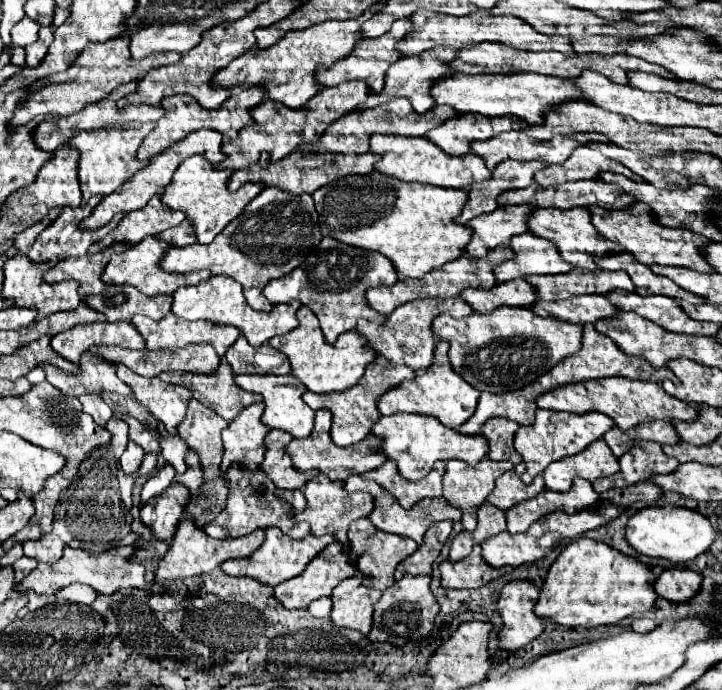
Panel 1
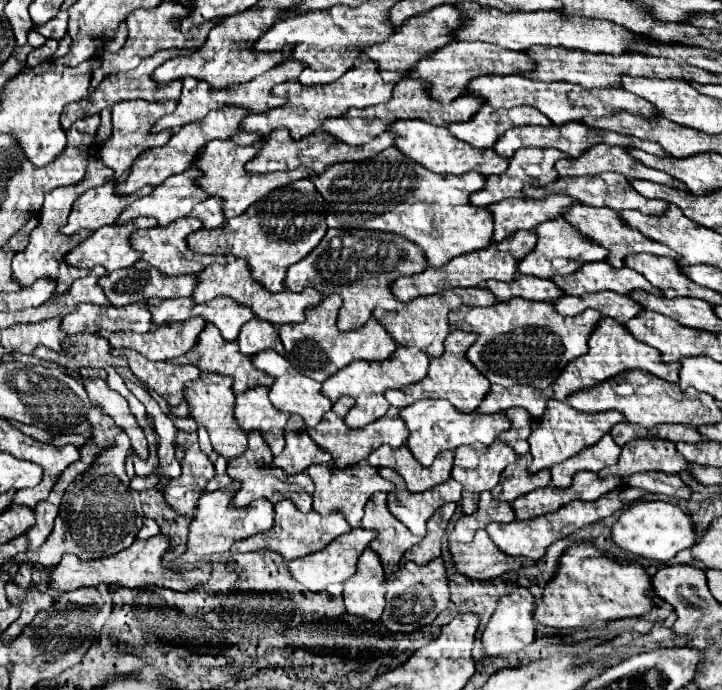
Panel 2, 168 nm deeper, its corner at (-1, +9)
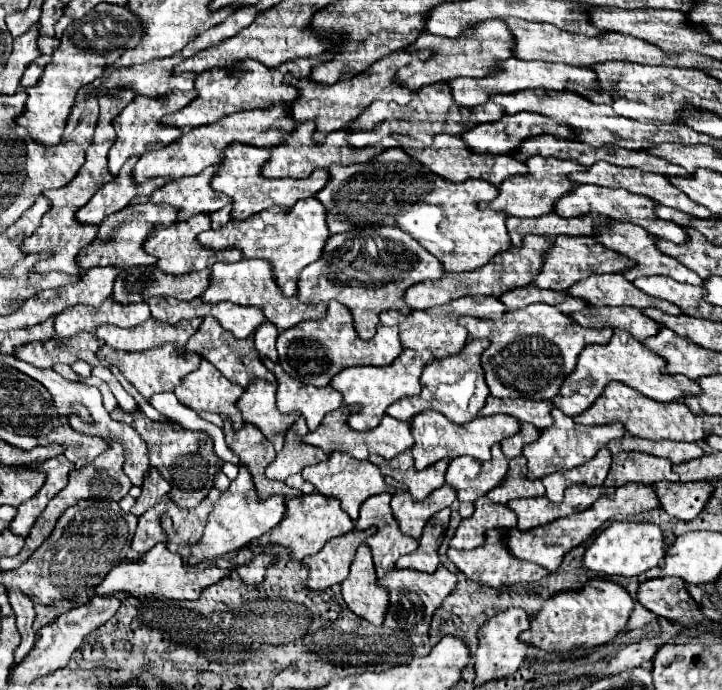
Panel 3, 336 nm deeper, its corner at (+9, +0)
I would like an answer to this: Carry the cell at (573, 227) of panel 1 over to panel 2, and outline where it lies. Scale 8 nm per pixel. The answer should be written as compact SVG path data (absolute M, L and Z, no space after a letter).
M573 205L571 209L567 209L567 221L571 221L571 225L575 225L575 229L579 229L581 233L587 233L587 237L591 237L591 241L599 241L599 245L603 245L605 249L609 249L611 259L607 259L609 265L615 265L615 269L621 269L625 265L625 259L633 253L649 253L649 255L659 255L659 257L671 257L671 259L679 259L679 255L675 251L671 251L669 247L651 241L649 237L645 237L643 233L639 233L637 229L631 229L617 211L607 209L607 207L589 207L589 205Z

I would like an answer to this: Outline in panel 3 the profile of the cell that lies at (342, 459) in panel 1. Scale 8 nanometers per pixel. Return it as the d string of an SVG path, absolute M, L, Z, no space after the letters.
M341 406L341 408L333 410L333 412L329 412L323 418L321 426L315 432L309 432L305 436L305 442L321 448L325 454L331 454L331 452L339 450L339 452L351 454L357 460L363 460L363 458L367 458L371 454L379 454L379 456L389 460L389 458L395 458L397 454L401 454L401 452L405 452L405 450L409 450L413 446L413 436L411 436L411 430L409 430L409 422L401 422L401 420L391 418L391 416L383 416L383 420L381 420L381 424L377 428L367 430L367 432L355 432L355 430L351 430L347 426L347 416L353 410L355 410L353 406Z

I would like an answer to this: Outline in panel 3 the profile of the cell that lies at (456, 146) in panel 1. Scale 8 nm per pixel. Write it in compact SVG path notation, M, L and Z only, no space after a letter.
M519 112L513 116L503 116L497 122L483 122L467 132L463 132L459 138L469 146L469 150L473 150L475 154L509 154L515 148L519 148L519 142L527 136L537 136L537 134L551 134L562 136L562 138L574 139L574 128L566 122L553 122L547 120L543 116L531 114L531 112Z

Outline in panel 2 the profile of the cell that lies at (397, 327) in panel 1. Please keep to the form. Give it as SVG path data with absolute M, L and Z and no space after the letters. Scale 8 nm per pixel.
M451 289L447 293L441 295L431 295L431 297L417 297L415 301L407 303L401 311L393 311L393 313L375 313L377 321L381 321L387 331L393 335L393 339L399 345L409 345L409 347L419 347L423 349L427 355L439 357L443 355L443 341L449 335L451 327L449 327L449 319L447 315L455 309L459 309L461 305L481 305L481 307L489 307L493 305L497 299L489 289Z

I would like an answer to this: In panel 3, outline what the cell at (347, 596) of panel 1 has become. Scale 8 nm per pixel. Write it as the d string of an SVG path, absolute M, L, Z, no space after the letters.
M367 544L359 546L351 564L351 572L341 584L341 596L353 614L369 620L375 626L381 626L389 608L389 596L387 590L377 584L373 558Z

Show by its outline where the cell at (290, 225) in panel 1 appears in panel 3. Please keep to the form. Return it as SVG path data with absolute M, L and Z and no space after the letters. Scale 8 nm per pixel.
M317 198L301 200L293 206L293 210L281 210L281 206L273 206L269 210L261 210L261 214L253 214L247 220L229 220L219 230L207 230L197 236L201 246L219 250L241 250L243 258L263 258L273 266L273 276L277 286L285 296L295 296L299 272L315 262L329 238L329 230L325 226L325 208Z

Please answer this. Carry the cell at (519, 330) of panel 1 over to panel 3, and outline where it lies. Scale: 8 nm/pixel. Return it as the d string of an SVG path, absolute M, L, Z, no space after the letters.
M531 304L521 310L505 312L499 320L461 316L459 322L467 328L469 338L487 338L491 342L481 354L481 366L491 396L497 398L553 398L563 380L575 370L581 350L589 344L607 344L613 334L609 326L601 330L583 328L547 304Z

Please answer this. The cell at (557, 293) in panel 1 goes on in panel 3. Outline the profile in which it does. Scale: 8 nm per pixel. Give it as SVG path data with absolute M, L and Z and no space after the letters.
M597 274L589 276L567 290L573 298L581 298L587 302L589 308L603 308L603 306L657 306L667 314L679 314L681 310L665 300L657 300L643 290L637 290L629 280L621 274Z

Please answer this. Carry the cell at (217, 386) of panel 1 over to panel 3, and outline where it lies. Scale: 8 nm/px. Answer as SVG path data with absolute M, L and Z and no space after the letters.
M205 316L199 330L185 344L185 350L201 354L201 358L211 362L221 374L225 374L225 378L229 378L229 382L237 382L241 388L247 388L249 382L253 382L253 378L275 382L275 376L261 364L261 358L259 358L257 350L253 348L253 340L251 338L247 338L247 340L233 338L227 330L221 328L221 324L213 316Z

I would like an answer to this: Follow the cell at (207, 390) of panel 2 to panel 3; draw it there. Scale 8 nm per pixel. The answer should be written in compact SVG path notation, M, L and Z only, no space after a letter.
M201 362L201 366L187 374L181 386L177 386L175 396L181 404L201 412L215 412L221 418L231 420L233 430L241 430L243 420L235 402L243 394L241 386L229 382L215 366L209 362Z

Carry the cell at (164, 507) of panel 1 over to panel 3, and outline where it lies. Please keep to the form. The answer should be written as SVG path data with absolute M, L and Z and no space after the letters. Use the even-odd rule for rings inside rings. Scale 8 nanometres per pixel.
M135 412L135 420L131 424L137 434L145 440L147 444L147 456L149 456L149 464L163 468L161 472L165 472L165 478L171 482L171 500L179 506L179 508L195 508L213 488L213 476L215 472L221 470L223 462L215 456L211 440L205 432L191 432L181 428L175 422L153 422L149 420L143 412ZM177 468L185 468L185 474L179 472Z

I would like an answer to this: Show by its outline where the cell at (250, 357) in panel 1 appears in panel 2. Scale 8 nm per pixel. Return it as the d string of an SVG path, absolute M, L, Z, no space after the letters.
M251 319L249 323L243 325L237 341L239 341L241 353L245 353L245 355L255 355L255 353L261 353L265 349L273 349L279 355L285 355L285 347L279 339L277 327L271 325L269 321Z

